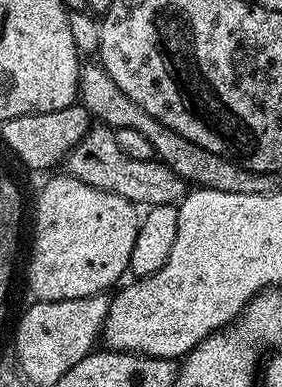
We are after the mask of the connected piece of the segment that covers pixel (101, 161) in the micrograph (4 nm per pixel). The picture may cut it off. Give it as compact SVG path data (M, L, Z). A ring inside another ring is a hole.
M91 126L86 131L84 138L80 138L80 142L76 142L76 146L67 154L64 168L80 182L88 182L88 186L96 186L96 190L120 194L120 198L128 198L135 206L177 205L188 191L186 181L161 160L128 158L128 154L124 154L116 142L115 129L105 126Z

